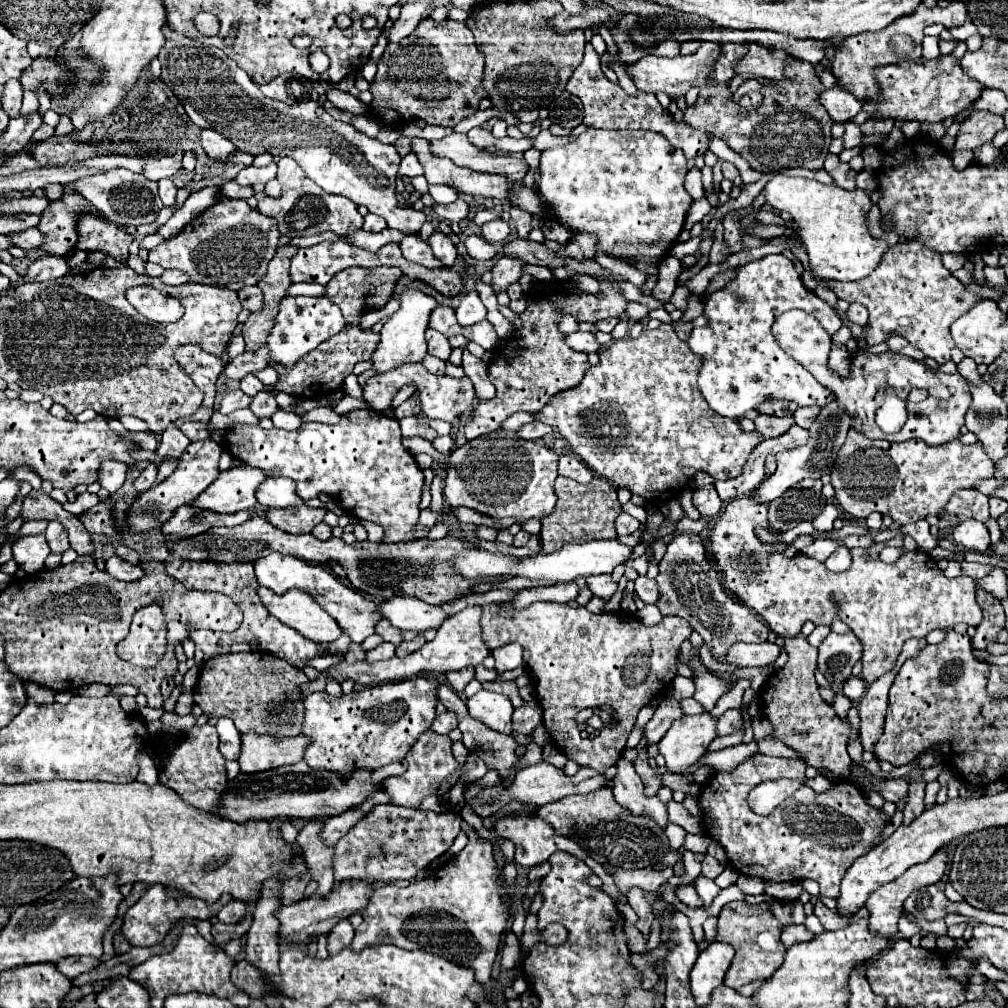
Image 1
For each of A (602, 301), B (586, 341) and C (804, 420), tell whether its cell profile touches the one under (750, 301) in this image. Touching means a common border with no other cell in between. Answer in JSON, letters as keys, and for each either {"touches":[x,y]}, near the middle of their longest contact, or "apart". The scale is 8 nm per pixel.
{"A":"apart","B":"apart","C":{"touches":[810,405]}}

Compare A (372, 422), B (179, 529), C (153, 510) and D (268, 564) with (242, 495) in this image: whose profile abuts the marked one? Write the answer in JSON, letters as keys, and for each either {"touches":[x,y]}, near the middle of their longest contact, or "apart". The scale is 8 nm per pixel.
{"A":{"touches":[256,467]},"B":{"touches":[217,512]},"C":{"touches":[204,490]},"D":"apart"}

